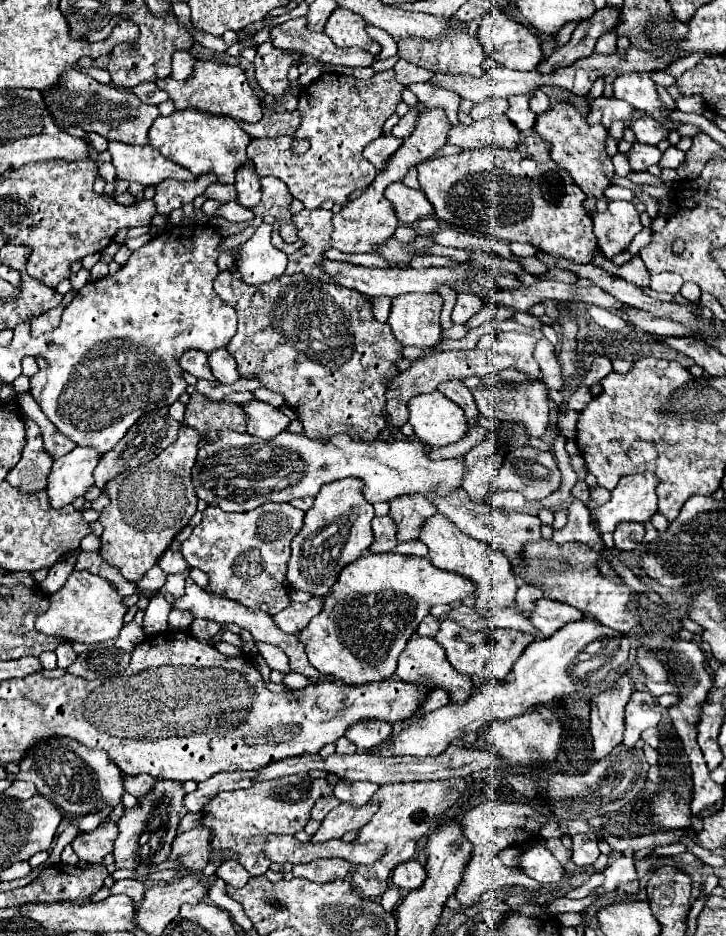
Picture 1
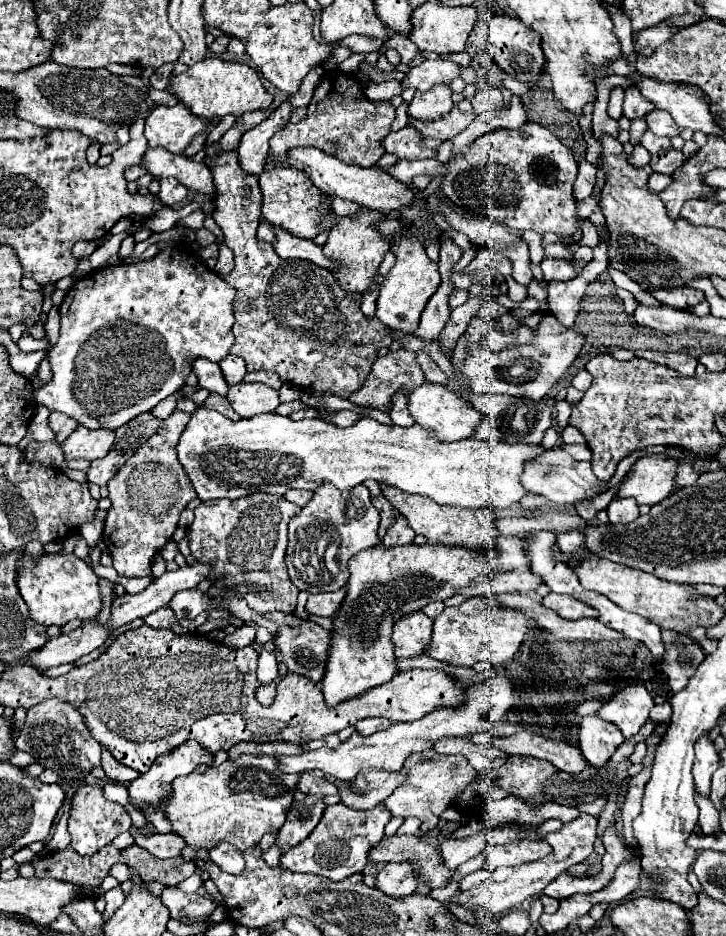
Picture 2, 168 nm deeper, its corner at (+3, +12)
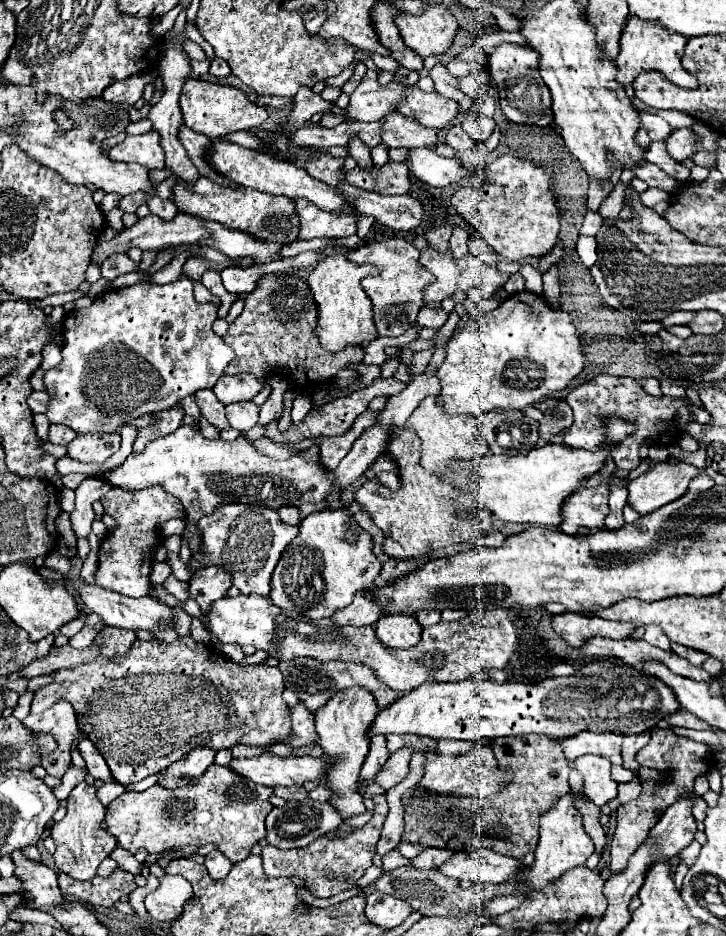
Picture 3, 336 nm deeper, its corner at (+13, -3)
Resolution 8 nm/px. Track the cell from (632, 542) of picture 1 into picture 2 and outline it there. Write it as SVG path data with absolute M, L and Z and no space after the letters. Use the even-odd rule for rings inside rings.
M632 497L612 499L610 505L606 507L606 513L608 513L610 523L630 523L640 515L638 505L636 505L636 501Z

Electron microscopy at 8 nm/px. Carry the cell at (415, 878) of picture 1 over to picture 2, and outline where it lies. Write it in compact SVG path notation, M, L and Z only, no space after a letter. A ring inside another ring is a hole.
M388 863L376 877L376 889L394 899L414 895L416 887L418 879L414 877L414 869L406 863Z

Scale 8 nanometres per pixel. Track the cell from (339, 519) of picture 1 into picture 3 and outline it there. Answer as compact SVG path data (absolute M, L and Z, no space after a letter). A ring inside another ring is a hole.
M348 510L314 512L300 522L300 534L296 536L296 540L292 540L292 544L288 544L288 548L284 548L276 572L272 574L270 598L276 606L284 610L296 610L312 620L330 618L334 610L348 606L356 592L372 586L380 568L382 564L372 552L372 536L368 536L364 528L360 528L360 524L352 520L352 514Z

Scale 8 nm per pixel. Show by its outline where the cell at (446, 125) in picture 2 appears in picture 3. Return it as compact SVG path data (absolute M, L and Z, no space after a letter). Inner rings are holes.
M392 112L384 118L382 126L382 144L388 148L418 148L438 144L438 132L434 128L426 128L412 118L406 118L398 112Z

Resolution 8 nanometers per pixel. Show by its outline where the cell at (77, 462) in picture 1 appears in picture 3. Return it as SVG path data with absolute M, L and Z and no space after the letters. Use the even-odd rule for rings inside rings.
M80 434L68 444L68 456L78 462L102 464L120 448L120 434Z

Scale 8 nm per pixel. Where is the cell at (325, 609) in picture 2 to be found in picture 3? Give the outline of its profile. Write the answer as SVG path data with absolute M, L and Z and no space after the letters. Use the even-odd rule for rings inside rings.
M358 592L348 608L342 608L340 612L334 612L330 618L336 626L364 626L364 624L376 624L376 620L382 616L378 602L364 598L364 592Z

